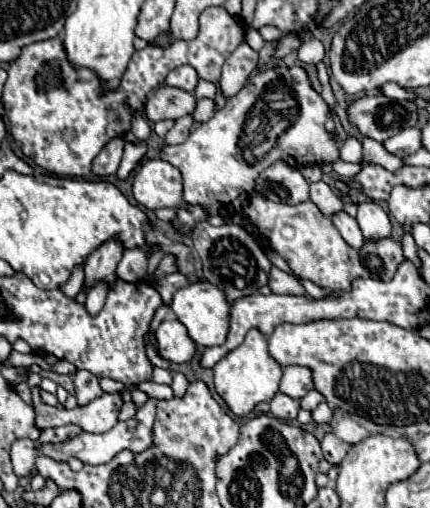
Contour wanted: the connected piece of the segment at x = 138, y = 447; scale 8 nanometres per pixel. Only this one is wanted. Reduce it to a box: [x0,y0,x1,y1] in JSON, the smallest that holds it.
[39,399,157,465]

